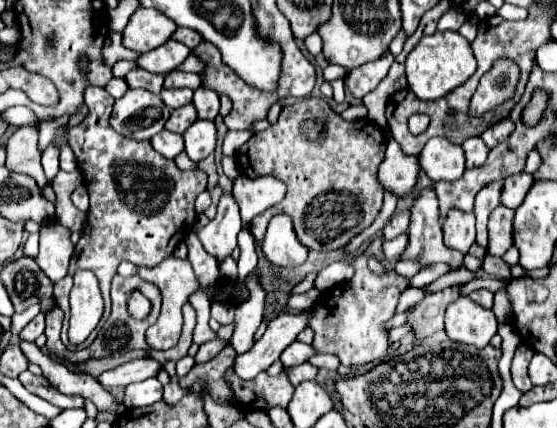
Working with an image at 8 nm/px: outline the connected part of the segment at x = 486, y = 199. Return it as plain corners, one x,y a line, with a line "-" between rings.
493,181
489,185
485,185
477,197
475,197
475,207
473,207
473,213
475,213
476,219
476,242
485,249
487,247
487,219
491,215
491,211
495,207
499,207
501,199
501,187
503,187
503,181

